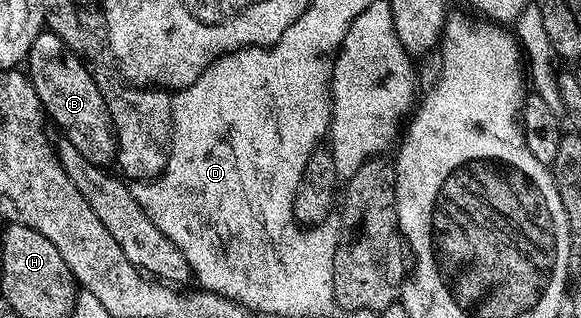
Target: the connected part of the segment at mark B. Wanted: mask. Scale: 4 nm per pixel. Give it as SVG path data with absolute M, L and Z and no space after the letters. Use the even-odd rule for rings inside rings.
M48 29L40 31L27 53L25 74L31 80L46 118L51 118L63 130L62 138L71 141L86 160L100 165L114 164L115 128L111 126L103 94L88 64L67 42Z

